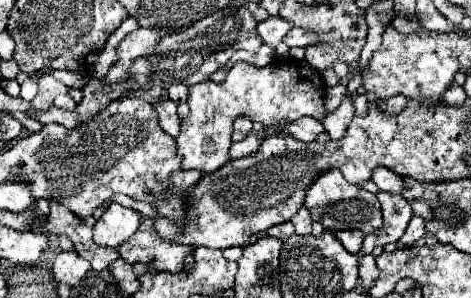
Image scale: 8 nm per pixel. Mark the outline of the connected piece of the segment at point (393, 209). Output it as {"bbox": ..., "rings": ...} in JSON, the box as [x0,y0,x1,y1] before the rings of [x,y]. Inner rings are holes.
{"bbox":[361,192,413,254],"rings":[[[379,192],[377,200],[381,202],[383,226],[377,232],[365,236],[363,248],[361,248],[363,254],[371,254],[371,250],[375,246],[383,246],[387,242],[397,242],[403,236],[403,232],[405,232],[405,228],[407,228],[407,224],[411,220],[411,216],[413,216],[411,206],[399,194]]]}

